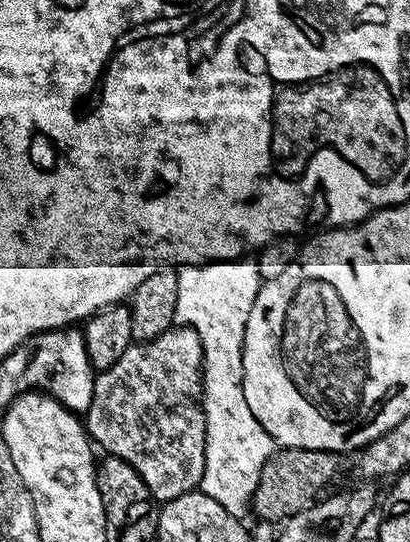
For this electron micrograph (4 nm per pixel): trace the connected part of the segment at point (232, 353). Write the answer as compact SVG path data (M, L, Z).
M255 260L233 262L205 262L202 266L185 266L178 271L177 312L175 321L197 332L203 349L203 411L207 417L207 439L205 440L205 472L198 489L205 496L217 500L225 512L234 518L246 519L251 510L251 501L259 483L261 470L277 449L275 439L261 428L257 416L249 412L243 391L243 341L245 324L249 324L249 312L253 312L253 300L261 285L259 263Z

